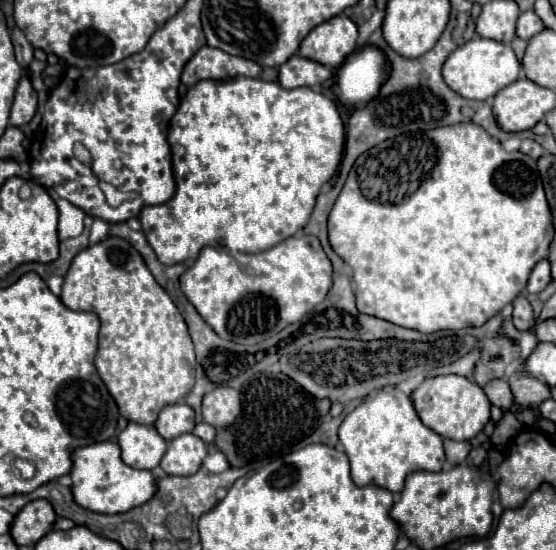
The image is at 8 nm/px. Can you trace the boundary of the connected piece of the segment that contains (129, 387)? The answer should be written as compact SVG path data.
M107 237L91 247L81 249L65 275L61 301L75 311L93 311L101 319L99 331L99 351L95 357L95 367L107 385L109 393L117 401L119 413L133 423L153 425L159 411L165 405L179 403L195 383L195 351L189 337L187 323L173 299L155 281L147 269L139 251L121 237Z

